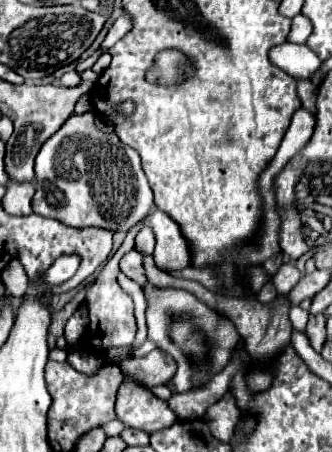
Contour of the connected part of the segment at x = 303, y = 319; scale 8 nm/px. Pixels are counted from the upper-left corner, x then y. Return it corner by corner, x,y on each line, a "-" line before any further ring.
299,306
292,307
289,312
289,319
293,325
293,328
303,333
306,332
308,318
309,312
301,309

